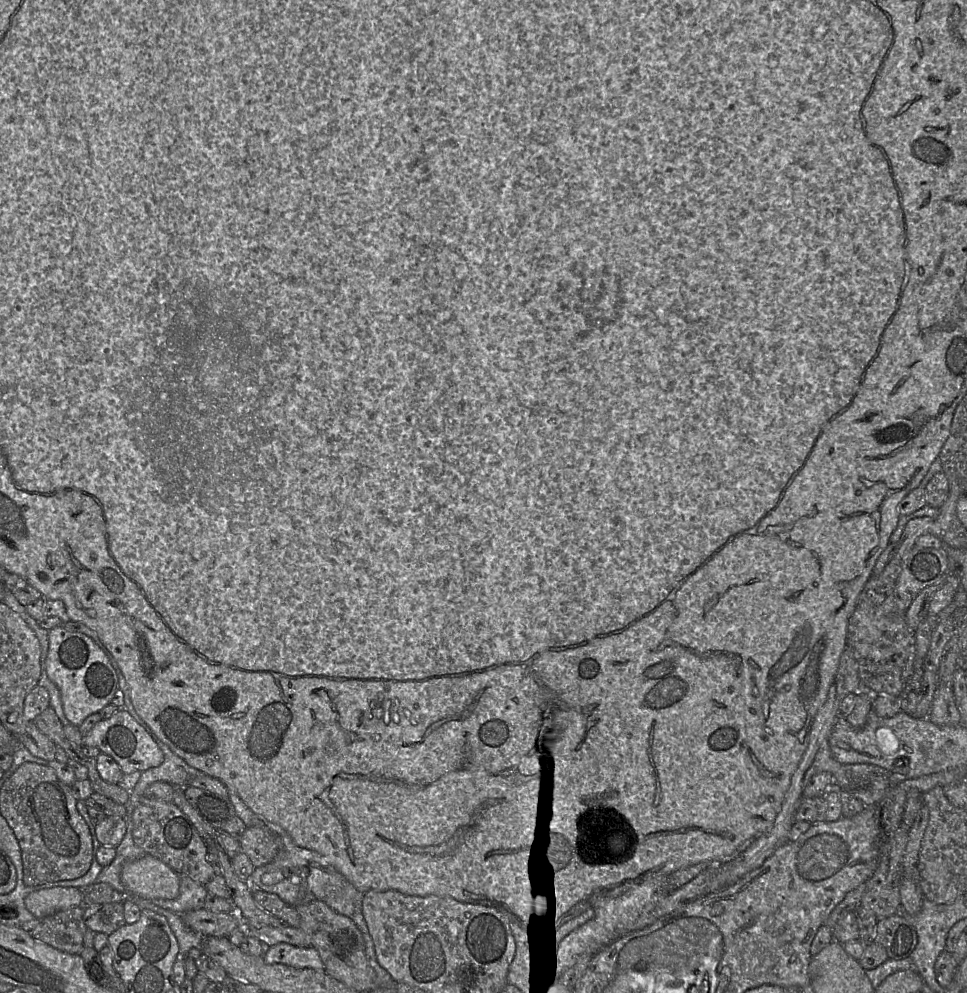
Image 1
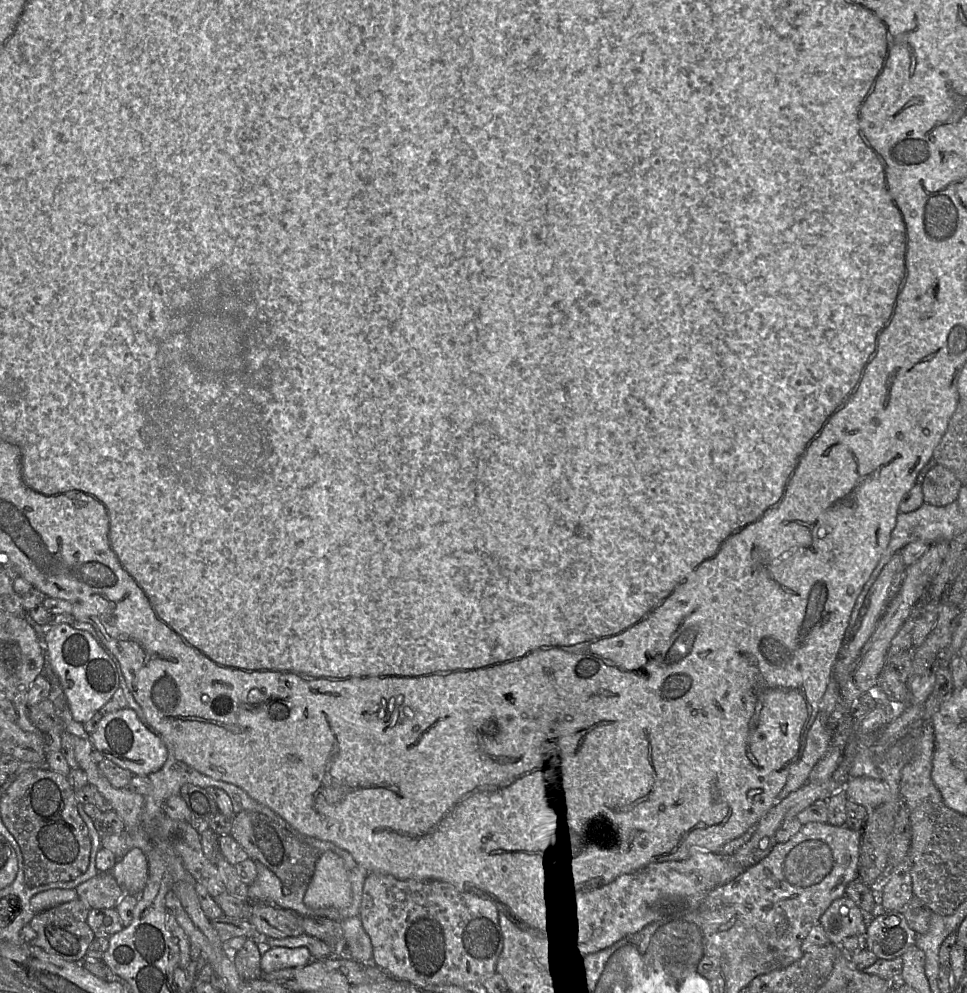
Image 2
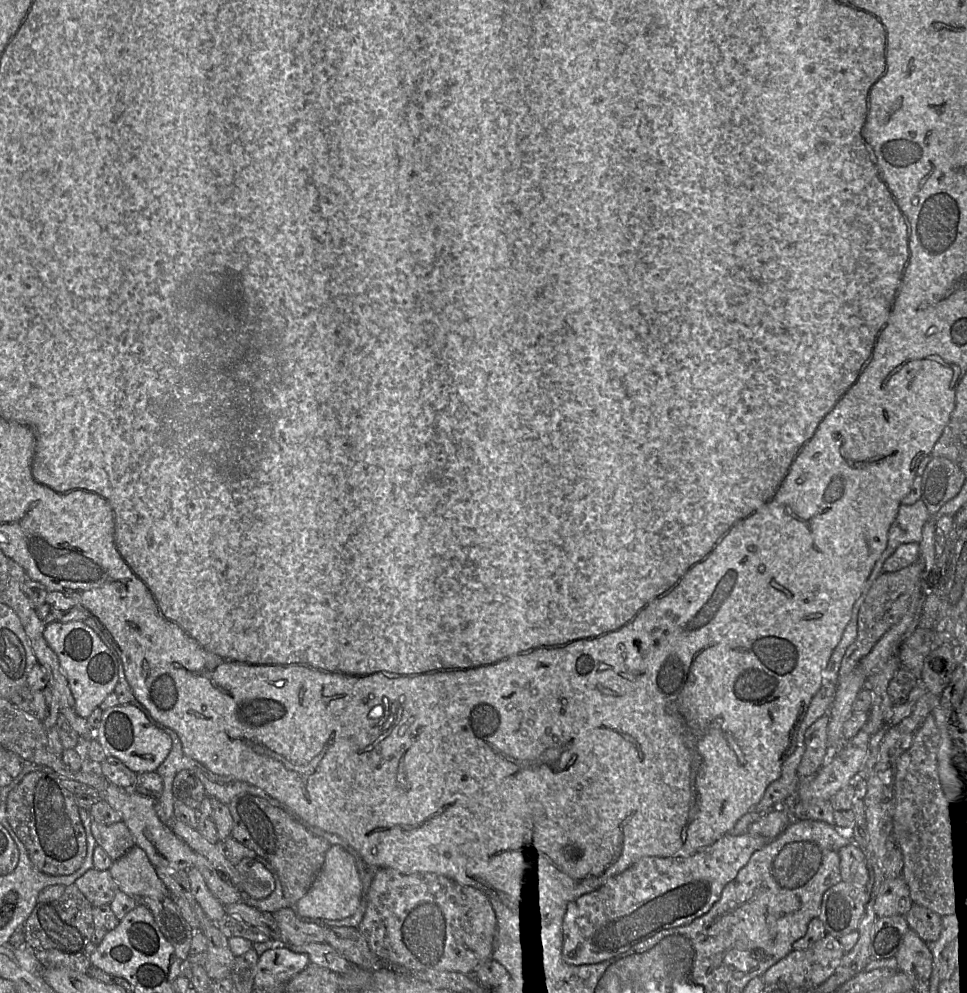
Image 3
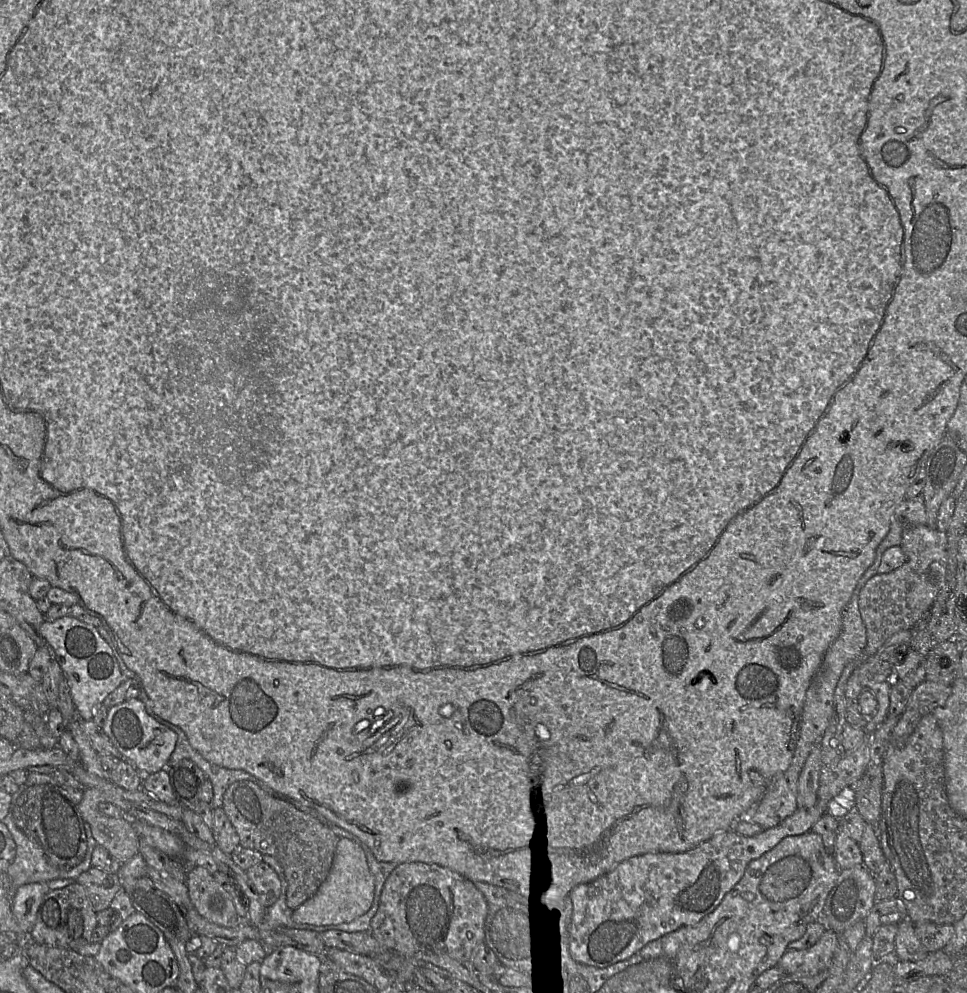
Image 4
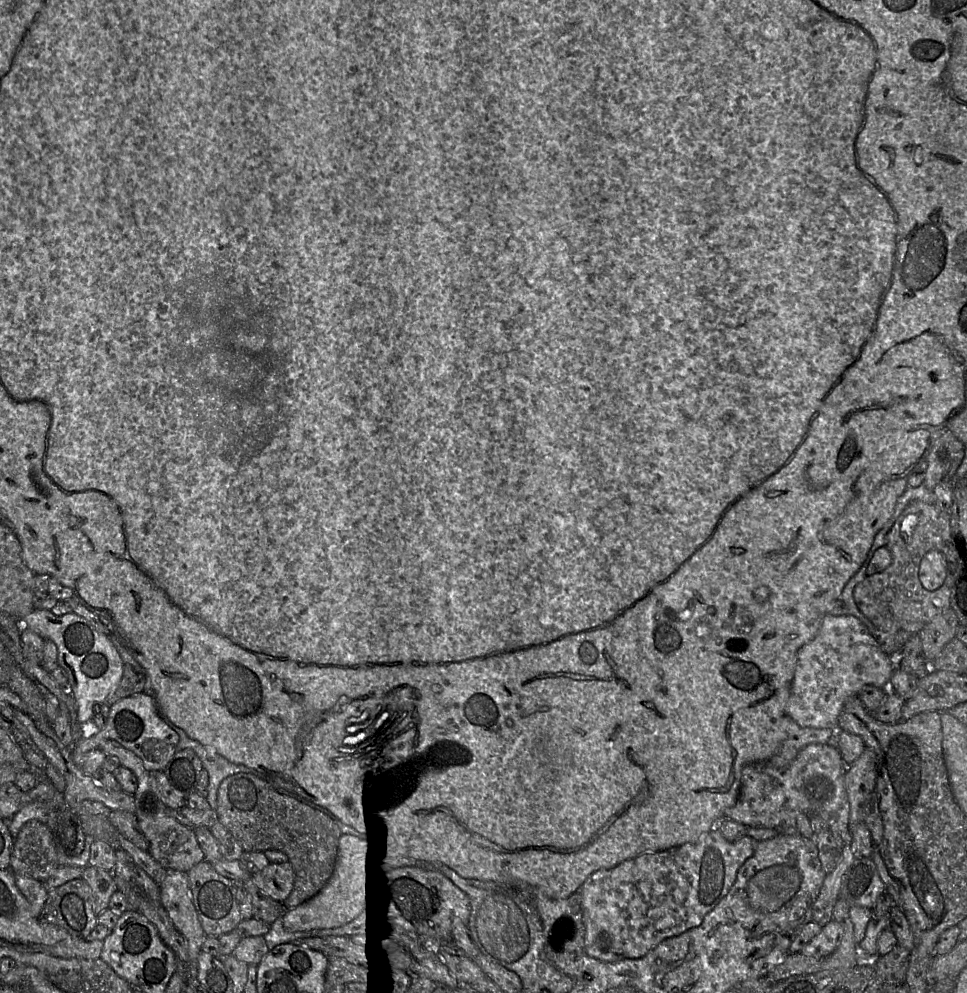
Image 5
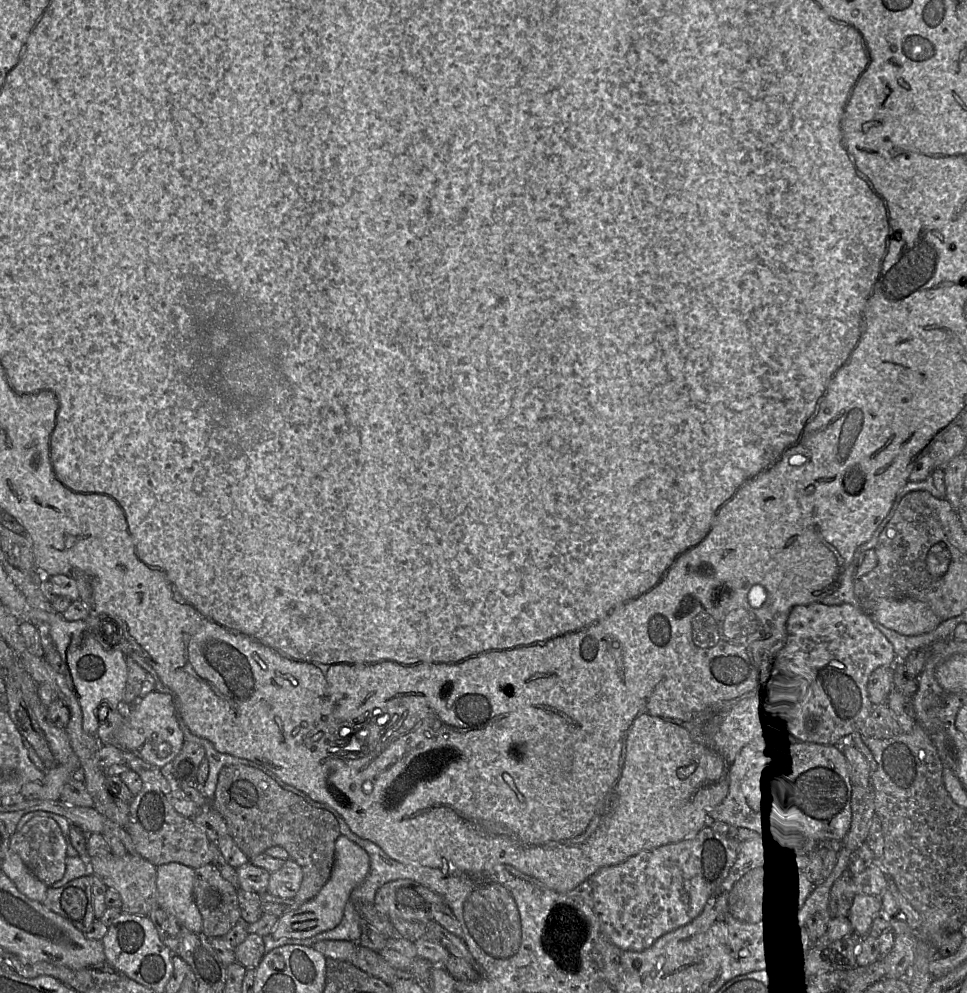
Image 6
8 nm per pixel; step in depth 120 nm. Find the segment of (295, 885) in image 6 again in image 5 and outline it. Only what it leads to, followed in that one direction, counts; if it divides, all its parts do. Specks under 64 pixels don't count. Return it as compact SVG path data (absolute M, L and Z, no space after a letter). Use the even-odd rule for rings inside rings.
M289 861L269 863L268 866L252 874L254 884L272 899L283 903L294 887L295 873Z

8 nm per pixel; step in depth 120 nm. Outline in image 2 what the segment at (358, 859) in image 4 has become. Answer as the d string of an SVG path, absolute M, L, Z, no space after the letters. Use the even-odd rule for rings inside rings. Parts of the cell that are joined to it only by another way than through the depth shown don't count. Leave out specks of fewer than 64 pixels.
M325 851L318 858L314 874L308 884L303 902L306 906L318 908L343 909L351 902L351 883L344 860L333 851Z

